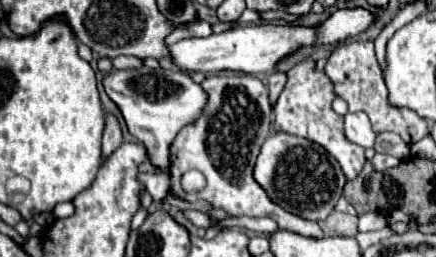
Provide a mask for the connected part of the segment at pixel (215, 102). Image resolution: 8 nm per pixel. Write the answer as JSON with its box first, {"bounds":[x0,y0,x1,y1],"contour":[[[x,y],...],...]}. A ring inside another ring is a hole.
{"bounds":[170,75,324,239],"contour":[[[208,75],[202,83],[210,99],[204,107],[200,119],[184,127],[170,147],[172,161],[172,193],[186,201],[204,199],[214,207],[224,209],[228,215],[248,215],[248,217],[270,217],[280,229],[324,239],[324,231],[316,221],[300,219],[284,211],[280,205],[272,203],[266,191],[254,181],[252,167],[256,155],[260,153],[260,143],[270,133],[272,107],[268,99],[268,87],[252,75]],[[190,169],[198,169],[206,177],[206,187],[198,193],[186,193],[182,189],[182,175]]]}

